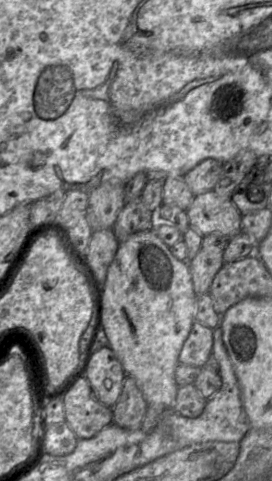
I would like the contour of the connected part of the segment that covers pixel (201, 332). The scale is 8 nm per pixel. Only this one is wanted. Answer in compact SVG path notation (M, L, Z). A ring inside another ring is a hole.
M195 321L180 352L180 364L202 368L212 354L213 344L214 329Z

